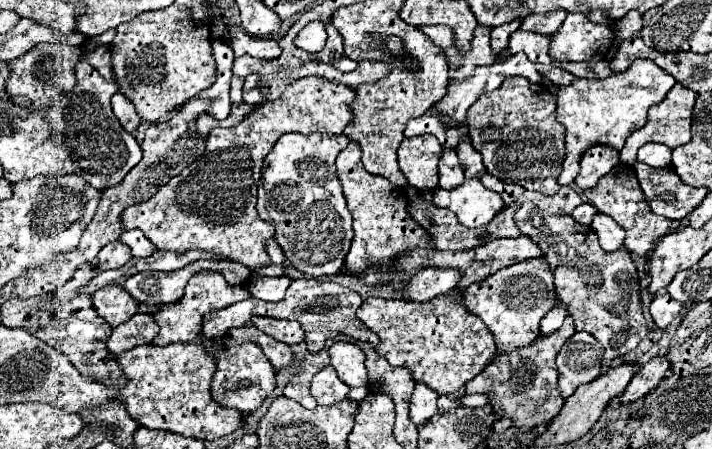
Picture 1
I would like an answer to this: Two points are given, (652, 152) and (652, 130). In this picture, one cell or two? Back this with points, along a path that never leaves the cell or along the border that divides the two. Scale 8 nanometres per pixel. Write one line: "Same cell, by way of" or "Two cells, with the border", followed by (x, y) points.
Two cells, with the border (636, 161), (639, 147), (645, 146), (650, 142), (666, 145), (672, 150)

